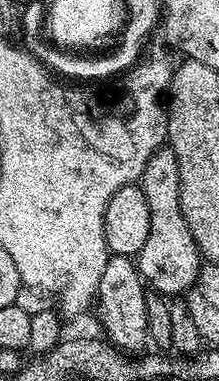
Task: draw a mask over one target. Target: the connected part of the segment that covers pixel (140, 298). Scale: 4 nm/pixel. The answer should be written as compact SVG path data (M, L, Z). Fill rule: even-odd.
M118 253L112 254L107 259L107 265L103 267L103 275L99 275L95 309L97 307L97 317L101 320L102 331L105 332L102 333L104 340L130 355L140 354L149 341L146 288L134 258L124 257Z

